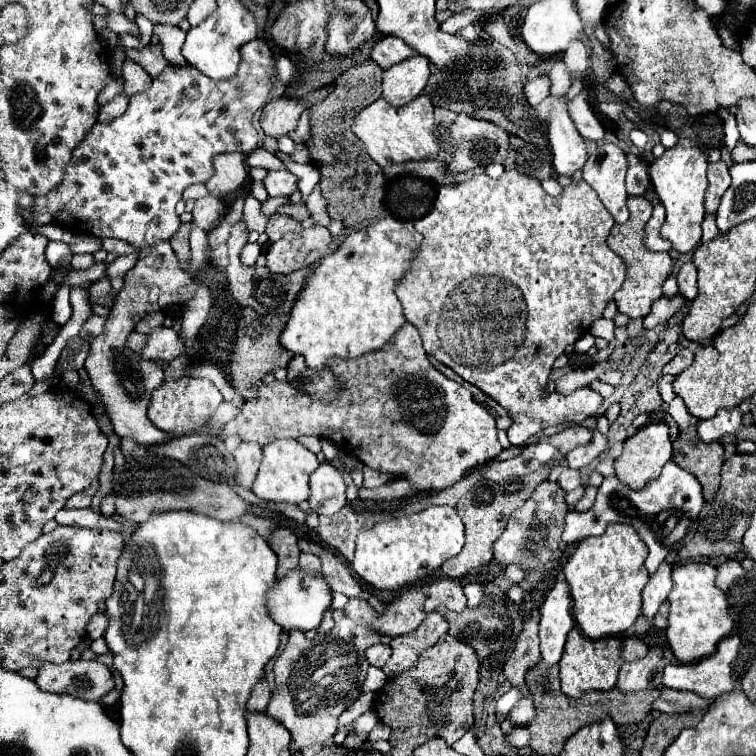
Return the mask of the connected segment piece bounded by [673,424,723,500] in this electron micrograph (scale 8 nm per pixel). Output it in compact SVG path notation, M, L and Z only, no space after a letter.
M697 424L681 430L673 442L673 462L691 472L703 486L705 500L713 500L719 486L719 470L723 464L723 444L701 442Z

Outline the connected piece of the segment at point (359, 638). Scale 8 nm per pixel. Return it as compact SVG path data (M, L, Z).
M351 598L345 608L335 612L335 628L329 634L317 634L313 640L307 640L305 634L301 632L289 632L287 646L283 648L283 652L279 654L273 666L275 690L267 706L267 714L277 718L281 724L289 728L291 738L295 740L299 750L313 744L325 744L329 738L333 738L333 734L337 732L339 716L359 698L361 686L369 668L365 650L381 640L381 636L369 628L375 616L377 612L363 598Z

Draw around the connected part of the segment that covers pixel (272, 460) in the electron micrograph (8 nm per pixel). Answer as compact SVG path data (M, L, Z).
M277 440L263 448L263 460L253 484L253 492L261 500L299 504L309 498L309 474L319 466L317 456L297 440Z

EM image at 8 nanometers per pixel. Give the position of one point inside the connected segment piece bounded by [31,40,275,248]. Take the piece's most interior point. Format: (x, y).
(123, 181)

